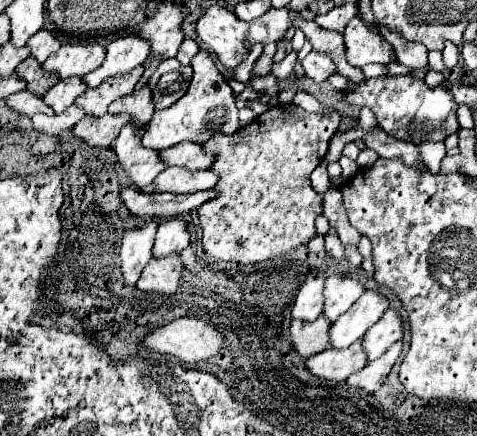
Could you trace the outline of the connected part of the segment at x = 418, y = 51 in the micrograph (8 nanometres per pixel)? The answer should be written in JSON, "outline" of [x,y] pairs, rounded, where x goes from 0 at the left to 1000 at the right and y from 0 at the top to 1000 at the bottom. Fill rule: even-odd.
{"outline":[[[799,62],[799,80],[816,89],[816,99],[828,108],[832,140],[862,154],[862,158],[891,158],[895,154],[895,112],[883,99],[853,99],[836,80],[811,71]]]}

